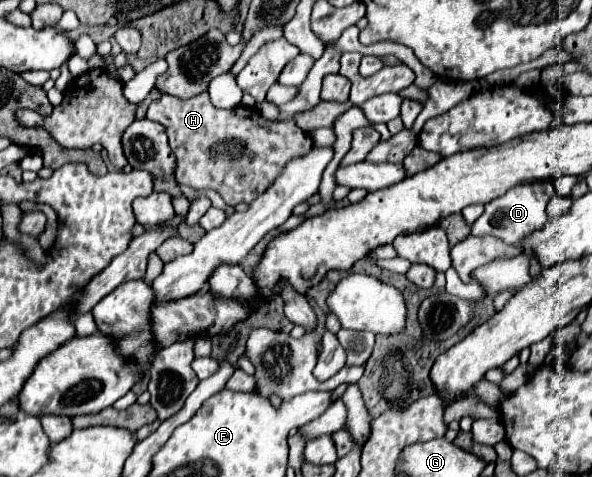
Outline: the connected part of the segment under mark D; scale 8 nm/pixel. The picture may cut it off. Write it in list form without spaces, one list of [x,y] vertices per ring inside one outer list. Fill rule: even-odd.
[[[533,182],[533,184],[515,186],[501,198],[485,204],[485,212],[481,214],[481,218],[473,222],[471,234],[473,236],[489,234],[503,240],[505,244],[519,244],[521,238],[529,236],[533,230],[541,230],[541,226],[547,222],[545,206],[551,196],[555,196],[555,188],[551,182]]]

